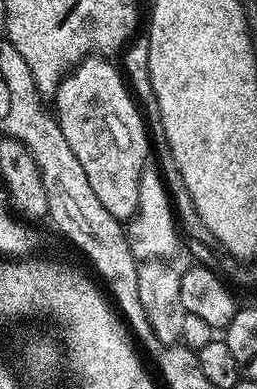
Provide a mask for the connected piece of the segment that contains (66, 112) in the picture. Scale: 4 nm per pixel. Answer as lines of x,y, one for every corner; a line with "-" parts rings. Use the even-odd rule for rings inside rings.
90,57
77,64
57,87
57,94
52,96
51,103
57,106
55,118
67,145
71,145
71,153
83,165
83,173
87,173
87,181
95,197
99,197
103,209
111,213
111,217
128,221
139,205
139,185
141,172
146,169
145,158
151,155
151,140
147,134
145,120
137,100
131,94
127,80
120,70
112,67
105,57

